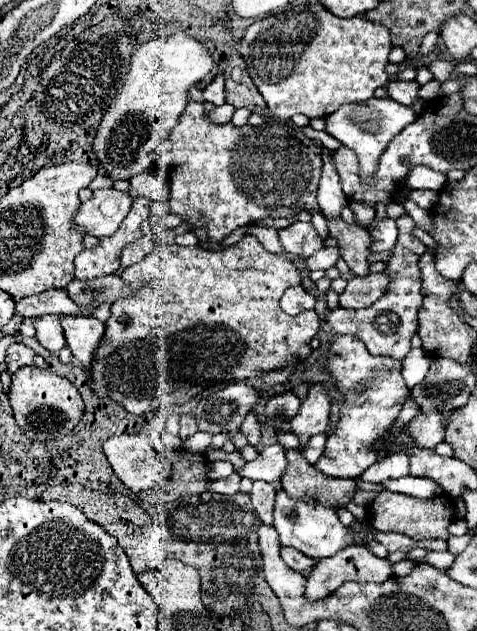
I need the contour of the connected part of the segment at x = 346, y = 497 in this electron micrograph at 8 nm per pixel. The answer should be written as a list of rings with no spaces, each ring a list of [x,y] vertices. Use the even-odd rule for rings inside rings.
[[[285,450],[285,456],[289,460],[289,468],[285,470],[285,476],[281,476],[283,490],[293,496],[301,498],[305,494],[317,498],[323,504],[329,504],[333,508],[345,506],[353,500],[355,480],[337,480],[329,476],[321,476],[301,454],[301,450]]]

